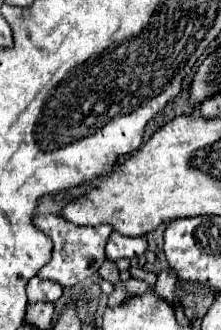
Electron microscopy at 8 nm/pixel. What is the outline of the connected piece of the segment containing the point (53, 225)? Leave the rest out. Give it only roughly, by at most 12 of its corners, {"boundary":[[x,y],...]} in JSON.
{"boundary":[[55,214],[33,224],[53,242],[39,278],[71,288],[101,268],[107,224]]}

